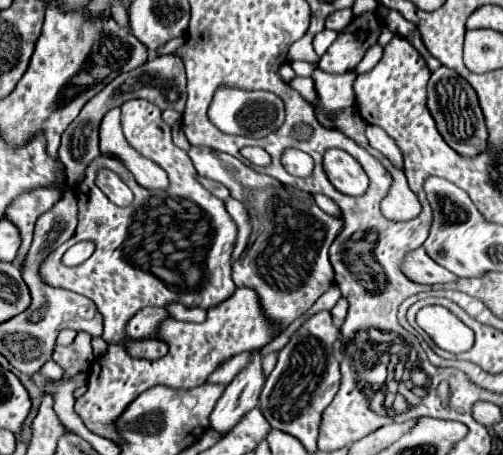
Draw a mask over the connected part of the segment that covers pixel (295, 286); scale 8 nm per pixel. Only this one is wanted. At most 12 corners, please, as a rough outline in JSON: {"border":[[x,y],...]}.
{"border":[[228,153],[198,175],[250,209],[232,263],[280,335],[332,285],[342,221]]}

